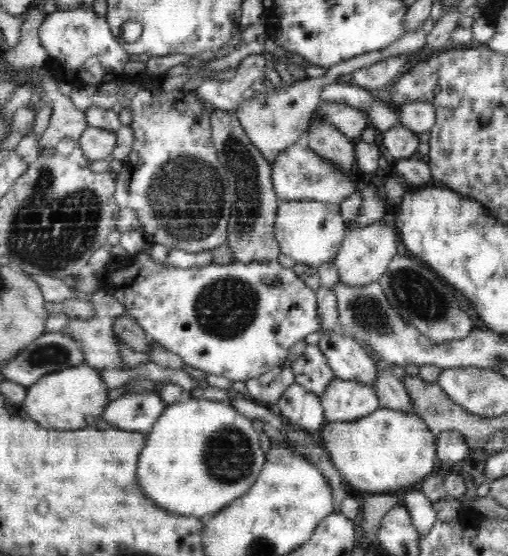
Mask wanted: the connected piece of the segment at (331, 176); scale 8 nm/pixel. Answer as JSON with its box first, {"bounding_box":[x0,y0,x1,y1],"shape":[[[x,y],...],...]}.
{"bounding_box":[271,140,361,208],"shape":[[[305,140],[282,149],[271,164],[271,179],[279,202],[320,202],[344,208],[344,204],[352,200],[352,196],[360,196],[361,174],[356,166],[342,167],[320,156],[308,146]]]}

